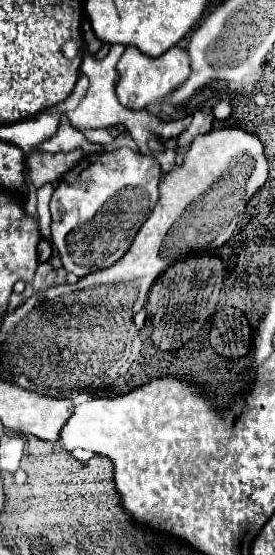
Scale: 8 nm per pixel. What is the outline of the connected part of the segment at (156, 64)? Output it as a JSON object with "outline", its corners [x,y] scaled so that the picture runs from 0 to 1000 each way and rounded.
{"outline":[[[458,85],[444,106],[429,110],[429,153],[422,171],[429,182],[465,196],[531,196],[545,186],[618,171],[691,139],[691,106],[684,95],[655,85],[611,88],[611,95],[545,106],[516,99],[495,85]]]}

